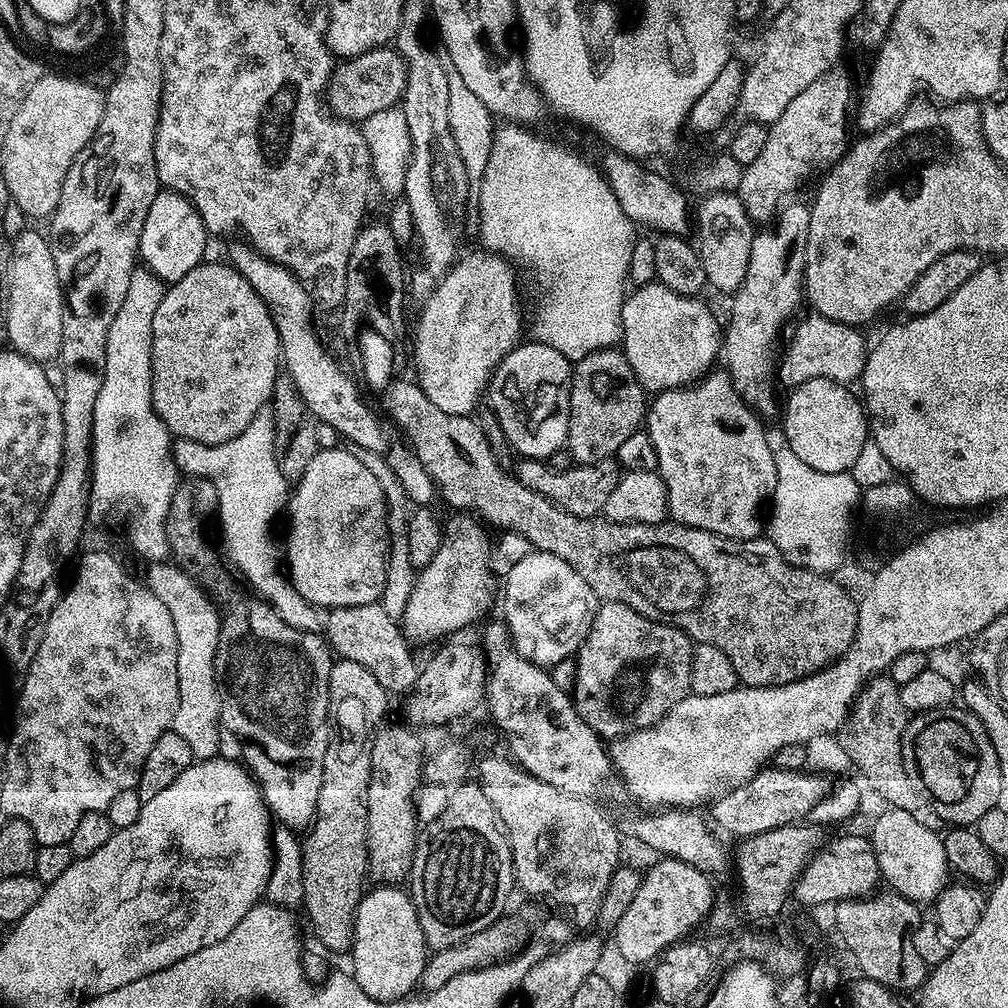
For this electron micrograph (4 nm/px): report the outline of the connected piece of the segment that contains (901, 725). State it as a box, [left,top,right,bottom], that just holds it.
[838,675,945,833]

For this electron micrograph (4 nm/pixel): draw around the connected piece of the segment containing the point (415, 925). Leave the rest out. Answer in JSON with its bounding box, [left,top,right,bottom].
[351,886,430,1003]

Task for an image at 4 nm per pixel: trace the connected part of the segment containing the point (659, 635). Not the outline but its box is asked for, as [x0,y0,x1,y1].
[570,603,693,742]

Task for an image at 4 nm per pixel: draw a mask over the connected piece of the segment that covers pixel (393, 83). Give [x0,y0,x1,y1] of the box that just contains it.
[326,47,408,122]

